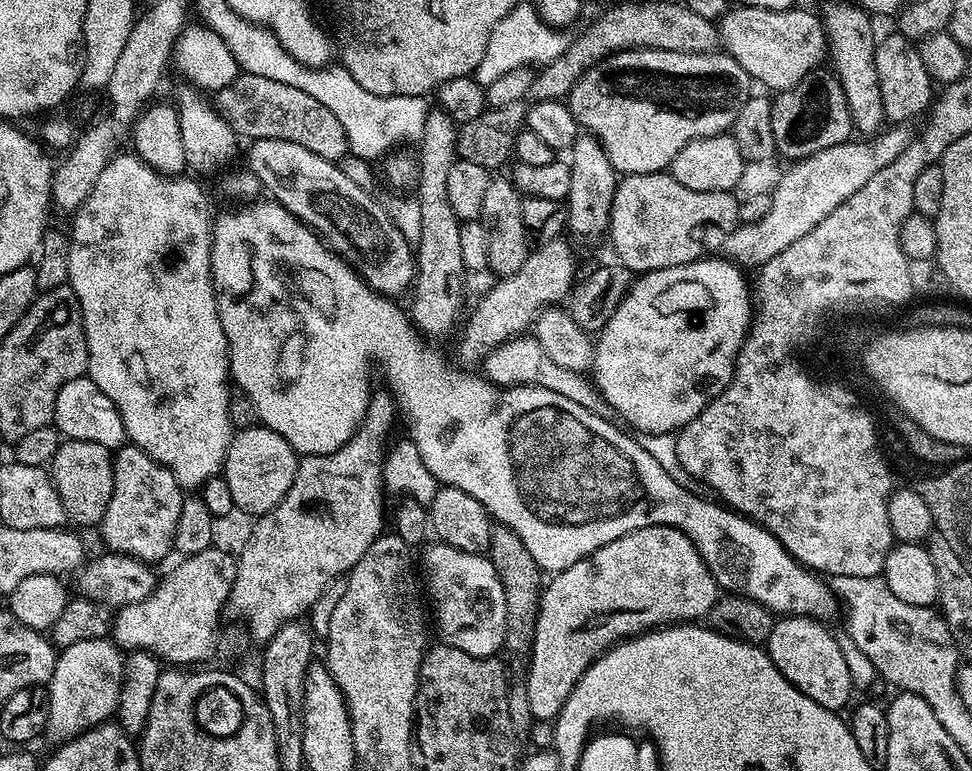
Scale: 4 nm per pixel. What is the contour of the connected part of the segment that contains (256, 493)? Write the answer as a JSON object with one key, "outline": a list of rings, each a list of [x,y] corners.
{"outline":[[[263,426],[241,428],[233,435],[224,459],[222,475],[226,486],[230,486],[230,498],[234,498],[239,511],[249,512],[252,518],[269,512],[290,490],[294,482],[298,453],[274,430]]]}

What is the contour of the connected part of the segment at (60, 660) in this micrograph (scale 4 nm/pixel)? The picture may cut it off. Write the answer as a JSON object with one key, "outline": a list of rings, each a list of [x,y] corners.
{"outline":[[[111,639],[76,642],[56,657],[56,669],[46,685],[48,726],[46,736],[59,746],[82,732],[103,724],[115,713],[120,701],[120,684],[124,681],[121,649]]]}

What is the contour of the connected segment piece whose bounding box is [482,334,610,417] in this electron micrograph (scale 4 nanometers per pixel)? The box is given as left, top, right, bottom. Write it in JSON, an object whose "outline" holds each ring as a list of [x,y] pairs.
{"outline":[[[521,334],[513,336],[511,340],[504,344],[497,345],[492,349],[482,361],[483,375],[491,380],[493,384],[498,384],[506,388],[513,388],[515,384],[533,384],[542,386],[546,390],[554,390],[554,394],[562,394],[562,398],[570,398],[570,402],[578,402],[586,410],[594,414],[607,417],[610,409],[600,397],[596,387],[589,380],[589,377],[582,372],[571,372],[562,366],[557,366],[553,360],[546,355],[546,350],[536,340],[535,335]]]}

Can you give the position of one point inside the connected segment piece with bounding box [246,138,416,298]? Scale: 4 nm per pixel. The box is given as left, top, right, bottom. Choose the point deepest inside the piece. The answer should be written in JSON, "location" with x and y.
{"location":[314,189]}

